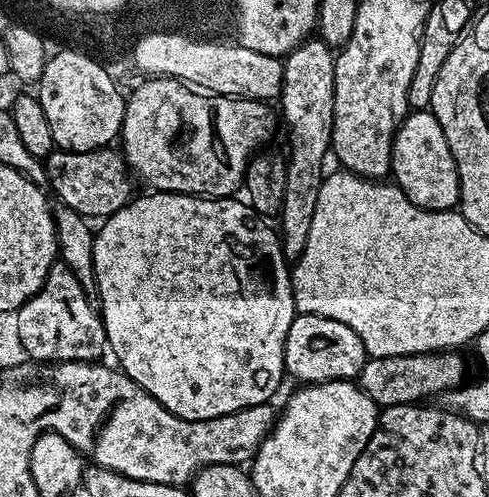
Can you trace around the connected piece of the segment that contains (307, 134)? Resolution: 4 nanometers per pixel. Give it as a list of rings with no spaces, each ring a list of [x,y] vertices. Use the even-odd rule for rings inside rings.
[[[305,39],[297,49],[283,58],[284,78],[278,104],[282,121],[288,124],[288,153],[286,152],[286,187],[278,214],[278,236],[284,249],[284,260],[295,263],[306,251],[310,227],[318,203],[318,191],[326,176],[324,160],[329,160],[334,123],[334,67],[336,58],[326,42]]]

